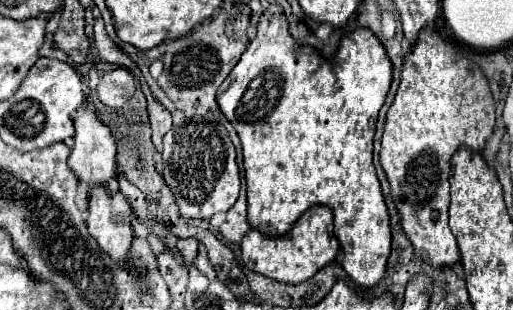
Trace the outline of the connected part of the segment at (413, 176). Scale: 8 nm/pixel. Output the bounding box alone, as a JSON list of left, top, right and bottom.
[381,29,495,269]

